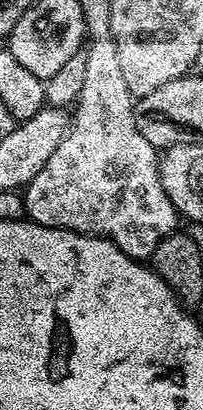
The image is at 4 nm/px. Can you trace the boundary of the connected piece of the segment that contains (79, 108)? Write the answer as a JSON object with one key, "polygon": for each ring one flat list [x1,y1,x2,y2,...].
{"polygon":[[111,50,107,55,90,55,86,59,86,65,82,69,82,81,78,86,78,102,72,107,72,122,70,130,66,136,60,141,60,145,56,145,56,153,52,153,52,157,48,157,48,161,44,161,44,169,40,169,40,173,36,173,36,177,32,177,32,181,24,188,24,200,26,202,26,219,31,223,39,223,45,227,55,227,56,229,64,229,65,231,75,231,77,235,96,235,99,239,107,239,117,246,130,259,146,261,153,256,156,245,160,245,160,241,164,241,164,237,175,234,179,230,180,216,178,210,172,205,172,201,168,197,168,193,164,193,164,189,155,186,153,192,148,194,148,179,150,181,158,178,158,161,159,152,148,141,144,141,144,137,140,137,140,131,136,129,136,121,134,120,134,103,128,85,124,85,124,72,120,69,120,53]]}

